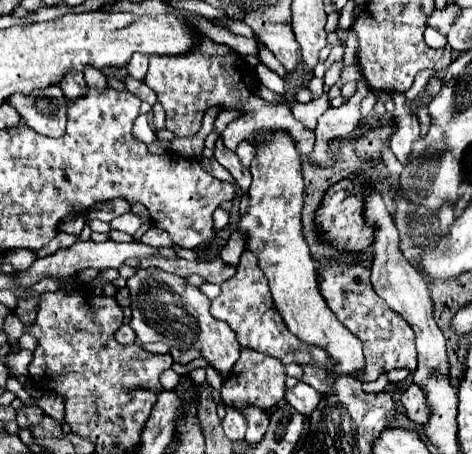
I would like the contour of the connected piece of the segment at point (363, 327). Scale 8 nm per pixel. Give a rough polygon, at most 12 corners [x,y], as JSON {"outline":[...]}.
{"outline":[[331,263],[319,289],[363,343],[361,381],[417,369],[413,329],[367,267]]}

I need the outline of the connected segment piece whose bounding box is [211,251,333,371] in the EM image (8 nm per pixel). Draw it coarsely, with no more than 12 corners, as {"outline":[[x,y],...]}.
{"outline":[[241,255],[211,315],[243,347],[329,371],[323,349],[289,333],[255,255]]}

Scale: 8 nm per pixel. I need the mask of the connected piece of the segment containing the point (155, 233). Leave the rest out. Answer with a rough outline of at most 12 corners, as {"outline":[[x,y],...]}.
{"outline":[[151,227],[139,241],[151,247],[175,247],[169,235]]}

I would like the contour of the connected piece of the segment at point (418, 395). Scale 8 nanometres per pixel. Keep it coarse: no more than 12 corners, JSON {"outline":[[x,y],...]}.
{"outline":[[417,383],[405,387],[407,417],[425,423],[431,413],[425,391]]}

